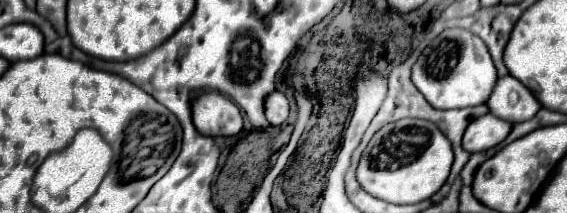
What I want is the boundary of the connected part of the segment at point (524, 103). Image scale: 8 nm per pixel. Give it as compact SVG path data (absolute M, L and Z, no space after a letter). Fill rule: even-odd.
M502 76L496 80L496 88L486 100L486 106L490 108L490 114L512 124L530 120L542 108L540 102L534 100L532 92L528 92L528 88L524 88L512 76Z

